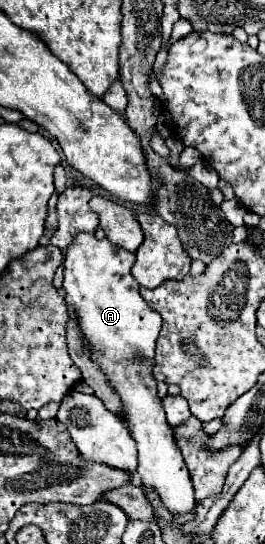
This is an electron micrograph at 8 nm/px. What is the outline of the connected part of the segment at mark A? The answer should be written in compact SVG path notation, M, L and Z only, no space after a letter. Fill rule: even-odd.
M82 233L72 241L72 245L66 251L64 259L64 291L66 291L66 305L74 309L78 327L84 337L84 345L88 347L88 357L102 369L112 389L122 399L124 409L124 421L128 423L128 429L138 445L138 475L142 479L142 487L146 491L154 491L162 505L172 515L188 515L196 507L194 499L194 487L188 473L188 467L184 463L184 457L174 441L174 431L166 421L166 413L162 407L162 399L158 397L156 379L152 375L154 371L154 343L162 329L162 317L160 313L154 313L154 309L148 309L148 303L140 295L140 285L130 275L130 269L134 265L134 253L112 245L108 239L98 241L94 235Z

